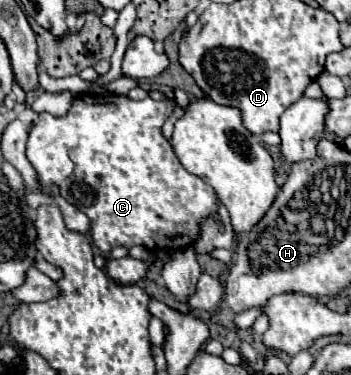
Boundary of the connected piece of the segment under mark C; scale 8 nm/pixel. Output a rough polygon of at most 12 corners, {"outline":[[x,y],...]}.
{"outline":[[81,94],[27,158],[93,244],[187,248],[219,198],[161,126],[175,100]]}

